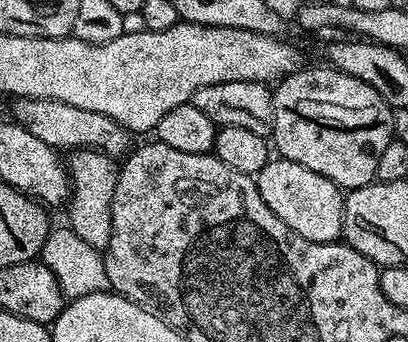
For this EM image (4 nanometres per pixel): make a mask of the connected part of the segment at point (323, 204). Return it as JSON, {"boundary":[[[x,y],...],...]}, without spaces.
{"boundary":[[[270,159],[266,167],[254,177],[258,191],[262,195],[262,203],[290,227],[302,239],[310,239],[314,243],[327,241],[339,242],[344,232],[344,198],[339,185],[330,179],[318,175],[318,171],[310,171],[310,167],[302,167],[302,163]]]}

